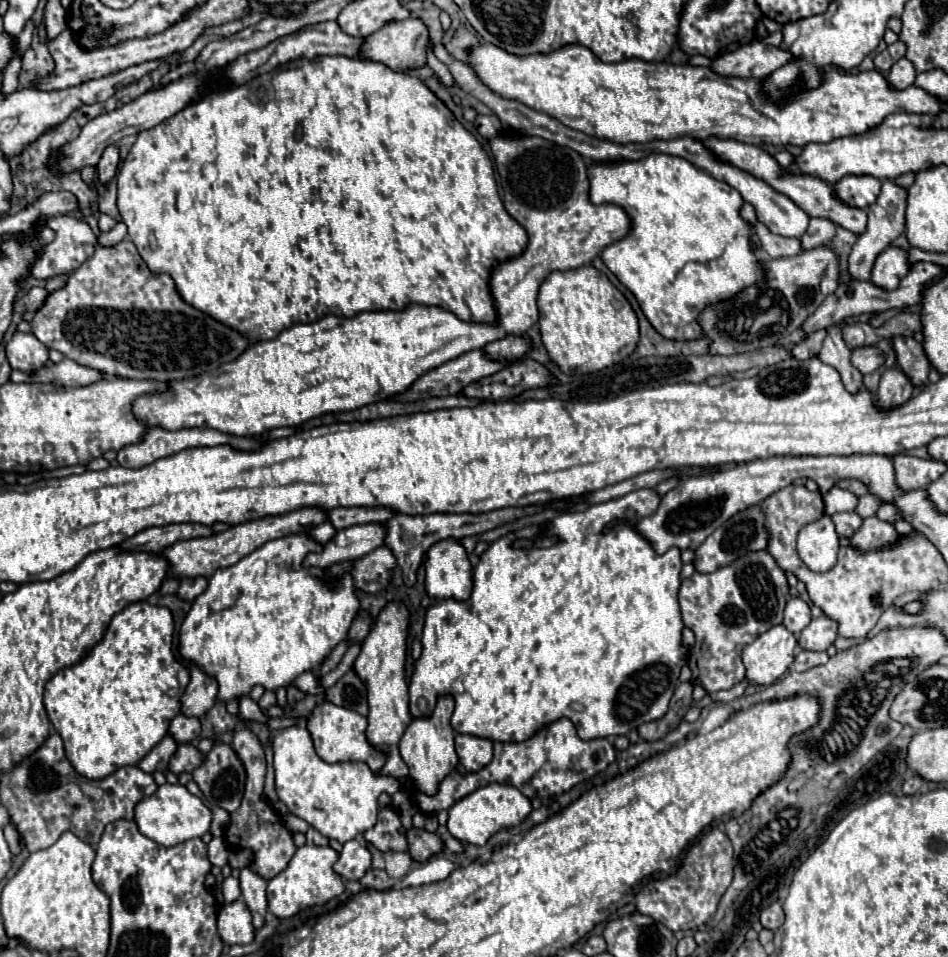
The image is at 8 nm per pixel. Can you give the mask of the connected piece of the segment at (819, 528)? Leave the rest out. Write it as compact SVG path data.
M830 515L804 525L798 533L798 555L812 571L830 571L838 557L838 533Z

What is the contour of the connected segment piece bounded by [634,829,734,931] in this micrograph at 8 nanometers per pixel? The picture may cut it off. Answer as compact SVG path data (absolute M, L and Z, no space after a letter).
M720 829L708 831L700 837L698 843L688 849L684 863L676 875L662 881L652 881L636 895L634 903L638 911L660 921L670 931L688 931L702 927L714 917L720 897L732 883L732 855L734 851L730 839Z

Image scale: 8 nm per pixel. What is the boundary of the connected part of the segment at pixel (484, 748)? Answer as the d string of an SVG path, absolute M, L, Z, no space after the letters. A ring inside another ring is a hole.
M456 735L456 753L466 771L480 771L492 759L492 741L474 735Z

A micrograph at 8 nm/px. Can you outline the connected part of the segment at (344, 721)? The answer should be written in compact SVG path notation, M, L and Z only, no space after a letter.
M324 701L314 707L314 711L308 717L308 731L314 739L316 753L326 761L326 763L342 763L342 761L362 761L366 763L374 775L380 775L388 755L382 749L376 749L368 737L366 737L366 727L368 719L362 717L360 713L352 709L344 709L338 705L332 705L330 701Z

